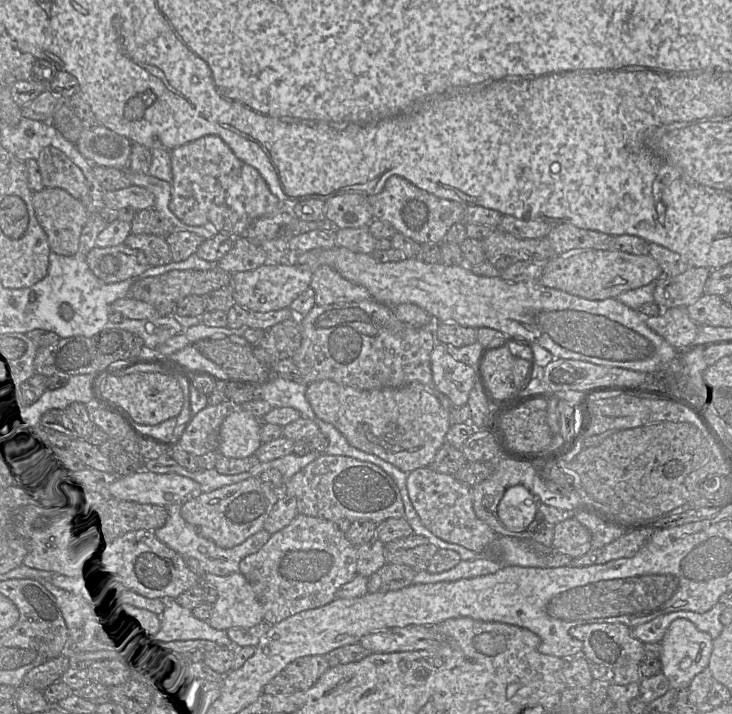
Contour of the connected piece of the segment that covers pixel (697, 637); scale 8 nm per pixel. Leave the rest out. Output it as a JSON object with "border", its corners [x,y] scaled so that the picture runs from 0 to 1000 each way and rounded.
{"border":[[[925,866],[914,875],[903,898],[902,924],[904,941],[913,950],[915,962],[940,965],[947,950],[967,934],[974,896],[967,887],[955,882],[940,867]]]}

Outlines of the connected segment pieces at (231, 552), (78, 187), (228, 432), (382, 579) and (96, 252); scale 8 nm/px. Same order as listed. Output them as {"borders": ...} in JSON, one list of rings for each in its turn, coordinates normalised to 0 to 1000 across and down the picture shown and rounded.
{"borders":[[[[236,706],[227,711],[228,728],[220,739],[210,744],[210,749],[250,782],[262,780],[269,783],[280,801],[286,804],[310,807],[328,801],[329,784],[342,776],[350,775],[370,751],[365,744],[357,741],[318,768],[302,768],[288,756],[275,751],[264,737],[251,730],[246,720],[247,709],[249,706]]],[[[64,204],[56,210],[49,225],[60,262],[82,263],[109,280],[117,266],[117,249],[89,214]]],[[[322,570],[303,591],[296,633],[311,641],[337,641],[355,626],[357,587]]],[[[527,789],[504,808],[503,831],[527,831],[559,821],[568,803],[557,791]]],[[[169,340],[143,347],[130,345],[116,360],[127,384],[146,398],[187,388],[205,374],[194,352]]]]}

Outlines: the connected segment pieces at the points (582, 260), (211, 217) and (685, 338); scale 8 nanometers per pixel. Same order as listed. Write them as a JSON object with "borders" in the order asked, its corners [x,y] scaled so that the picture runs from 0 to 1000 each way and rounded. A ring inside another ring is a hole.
{"borders":[[[[786,349],[757,357],[740,370],[734,394],[805,420],[843,417],[858,406],[881,401],[906,387],[899,368],[885,356],[866,357],[847,350]]],[[[283,189],[232,211],[235,273],[232,294],[251,314],[332,332],[350,308],[393,293],[367,265],[355,242],[322,220],[298,190]]],[[[926,429],[904,433],[896,443],[876,440],[876,445],[921,487],[937,486],[948,482],[955,462],[955,455],[943,445],[937,431]]]]}

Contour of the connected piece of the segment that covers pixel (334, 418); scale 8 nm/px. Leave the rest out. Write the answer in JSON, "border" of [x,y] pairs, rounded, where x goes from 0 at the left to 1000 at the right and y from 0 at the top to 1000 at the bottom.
{"border":[[[439,532],[419,539],[418,557],[430,581],[455,595],[489,630],[510,636],[553,662],[585,654],[609,619],[615,577],[574,536],[546,543],[493,546]]]}

